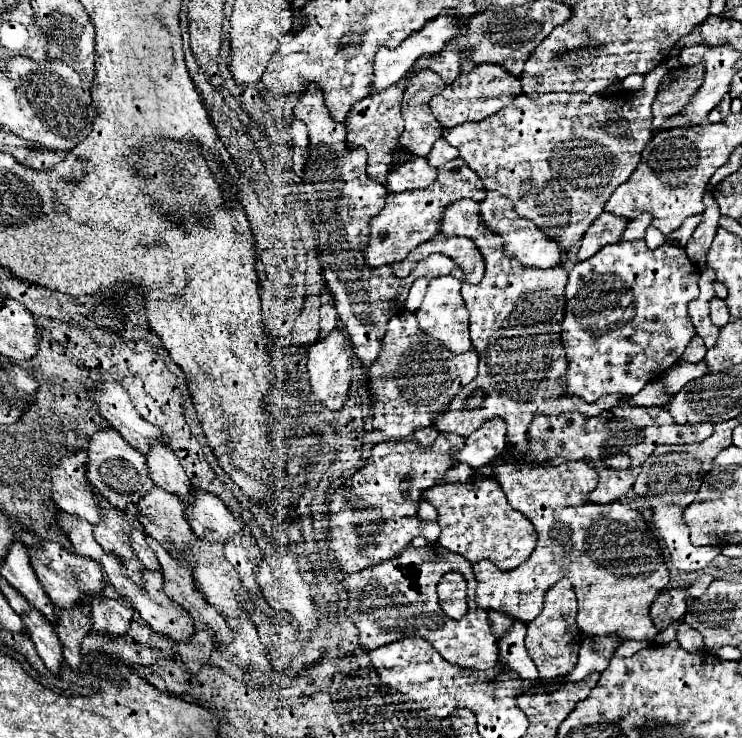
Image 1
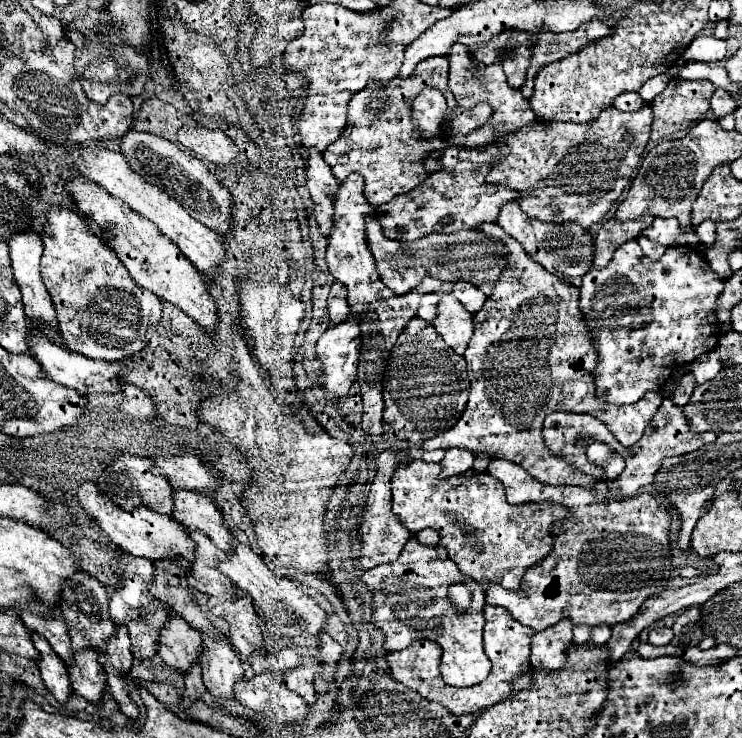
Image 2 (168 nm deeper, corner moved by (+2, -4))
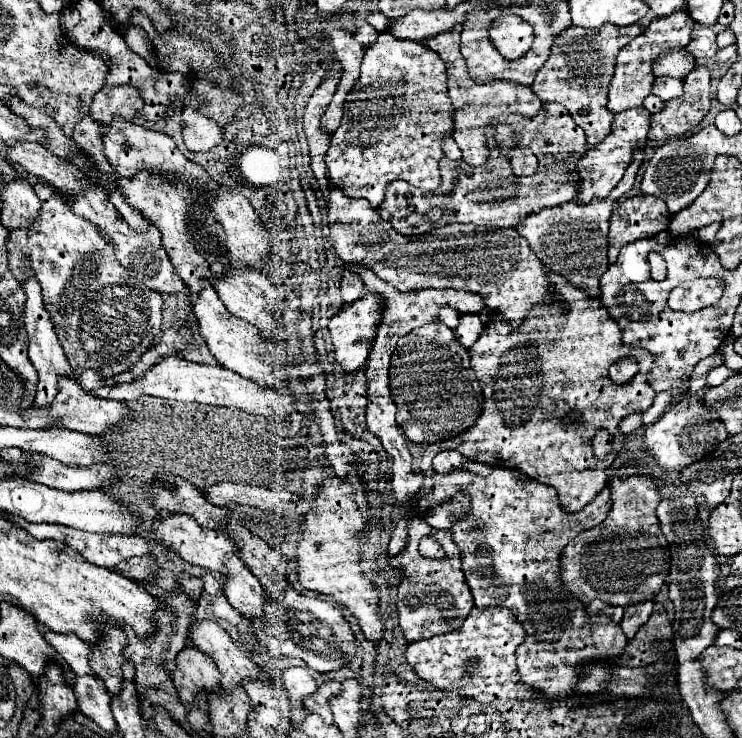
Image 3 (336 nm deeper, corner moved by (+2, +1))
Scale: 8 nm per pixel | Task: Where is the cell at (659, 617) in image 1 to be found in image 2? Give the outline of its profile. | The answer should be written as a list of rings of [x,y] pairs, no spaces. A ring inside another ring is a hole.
[[[662,627],[656,631],[650,631],[650,645],[668,645],[672,641],[672,629],[670,627]]]

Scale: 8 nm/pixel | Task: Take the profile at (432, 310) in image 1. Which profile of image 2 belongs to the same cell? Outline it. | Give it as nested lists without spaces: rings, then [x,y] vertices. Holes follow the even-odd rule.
[[[440,295],[438,317],[432,325],[458,355],[464,355],[474,333],[474,325],[472,315],[462,307],[462,303],[454,299],[454,295]]]

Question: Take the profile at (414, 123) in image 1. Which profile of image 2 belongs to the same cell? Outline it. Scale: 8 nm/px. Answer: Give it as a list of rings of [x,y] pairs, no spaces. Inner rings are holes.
[[[426,87],[412,103],[412,119],[414,125],[422,131],[422,135],[434,135],[440,129],[444,119],[446,99],[434,87]]]

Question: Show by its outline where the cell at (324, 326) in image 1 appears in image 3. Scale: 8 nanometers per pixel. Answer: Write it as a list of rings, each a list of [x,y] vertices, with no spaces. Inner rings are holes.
[[[346,270],[342,274],[340,294],[344,298],[344,304],[350,304],[350,302],[356,302],[358,298],[362,298],[366,294],[366,290],[364,290],[364,284],[360,282],[360,278],[356,274],[352,274],[350,270]]]

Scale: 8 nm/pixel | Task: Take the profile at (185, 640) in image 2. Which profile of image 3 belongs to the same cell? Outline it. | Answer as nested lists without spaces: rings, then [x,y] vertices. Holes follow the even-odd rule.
[[[196,646],[184,648],[176,658],[176,670],[172,674],[178,696],[184,704],[192,704],[200,690],[216,690],[220,686],[220,672],[212,658]]]

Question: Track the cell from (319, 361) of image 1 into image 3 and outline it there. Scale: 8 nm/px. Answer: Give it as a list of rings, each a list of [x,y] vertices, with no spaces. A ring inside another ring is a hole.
[[[364,294],[358,302],[344,306],[328,324],[330,330],[330,338],[332,338],[332,346],[334,346],[334,354],[336,354],[336,362],[344,368],[346,374],[356,372],[364,360],[368,358],[368,348],[374,342],[376,336],[376,326],[380,322],[380,312],[382,312],[382,298],[378,294]]]

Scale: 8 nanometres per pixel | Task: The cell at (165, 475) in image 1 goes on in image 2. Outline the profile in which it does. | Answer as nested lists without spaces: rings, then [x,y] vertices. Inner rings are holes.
[[[174,491],[176,511],[172,513],[178,521],[182,521],[190,529],[200,529],[218,549],[232,555],[232,539],[234,531],[226,525],[220,509],[208,495],[200,495],[194,491]]]

